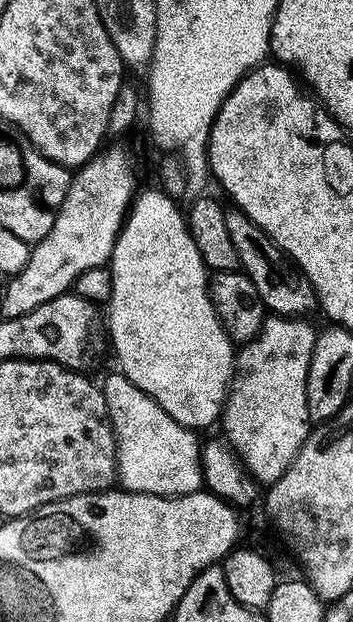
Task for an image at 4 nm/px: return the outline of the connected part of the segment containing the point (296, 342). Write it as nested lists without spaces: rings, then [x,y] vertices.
[[[272,315],[264,319],[263,329],[237,352],[231,391],[227,393],[227,402],[223,405],[222,435],[243,461],[243,466],[250,472],[252,480],[263,486],[276,484],[286,474],[288,466],[295,461],[295,456],[309,440],[307,375],[317,335],[317,328],[314,328],[311,322],[307,318]]]

